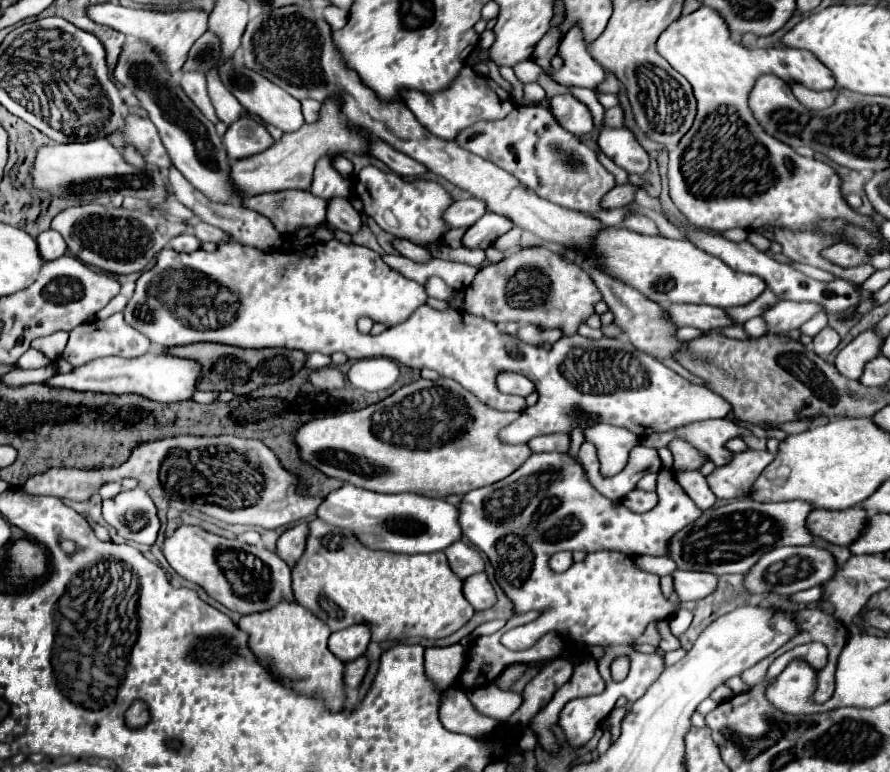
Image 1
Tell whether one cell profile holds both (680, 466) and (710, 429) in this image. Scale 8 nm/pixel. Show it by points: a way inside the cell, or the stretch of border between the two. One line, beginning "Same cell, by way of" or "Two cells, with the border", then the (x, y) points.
Two cells, with the border (669, 447), (671, 440), (683, 438), (690, 444), (693, 444), (693, 446), (706, 452), (708, 458)

